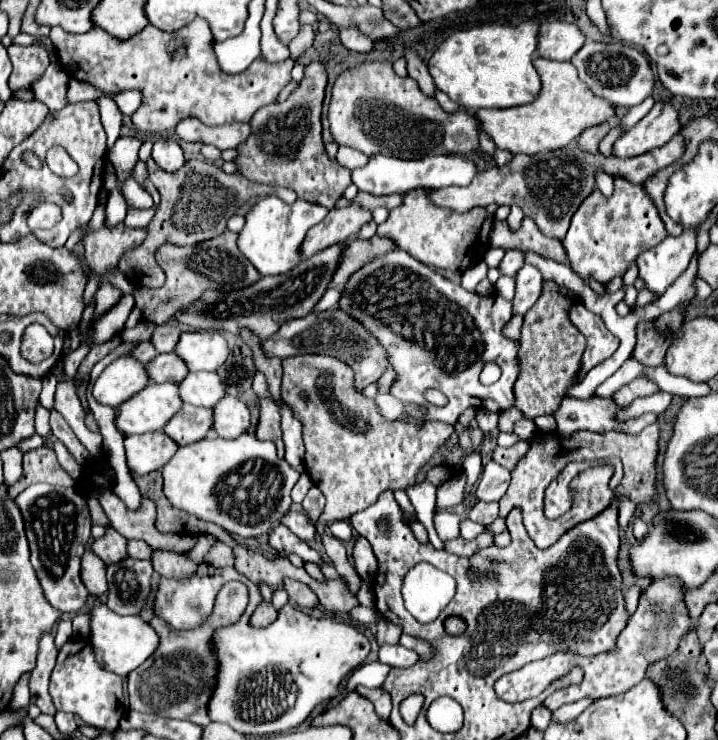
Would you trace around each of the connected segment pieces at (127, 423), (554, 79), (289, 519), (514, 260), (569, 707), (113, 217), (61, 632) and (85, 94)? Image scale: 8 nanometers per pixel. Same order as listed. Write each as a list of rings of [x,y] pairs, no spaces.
[[[150,382],[142,392],[120,406],[116,426],[124,434],[144,434],[162,430],[164,424],[182,408],[178,384]]]
[[[546,58],[534,60],[536,70],[542,78],[540,96],[524,106],[504,110],[478,110],[482,128],[492,136],[498,148],[512,154],[538,154],[546,150],[558,150],[568,146],[590,126],[610,122],[616,116],[616,106],[598,98],[580,78],[572,62],[554,62]]]
[[[288,512],[282,516],[280,522],[304,542],[312,542],[316,538],[316,526],[304,516],[304,512]]]
[[[508,250],[498,266],[502,276],[516,276],[516,272],[524,266],[524,254],[520,250]]]
[[[578,700],[578,702],[572,702],[572,704],[566,704],[566,706],[562,706],[562,708],[558,708],[554,714],[552,714],[552,722],[556,722],[556,724],[566,724],[566,722],[570,722],[570,720],[574,720],[580,712],[584,712],[584,708],[586,706],[590,706],[594,700]]]
[[[112,190],[108,196],[108,202],[106,202],[106,226],[114,228],[120,222],[124,222],[124,218],[126,218],[126,200],[124,200],[122,192]]]
[[[58,622],[58,630],[56,630],[56,646],[60,648],[66,640],[70,640],[72,636],[72,622]]]
[[[70,80],[70,86],[68,86],[68,102],[82,102],[82,100],[98,100],[98,98],[114,98],[116,94],[104,94],[104,92],[98,92],[98,88],[92,88],[88,82],[78,82],[78,80]]]

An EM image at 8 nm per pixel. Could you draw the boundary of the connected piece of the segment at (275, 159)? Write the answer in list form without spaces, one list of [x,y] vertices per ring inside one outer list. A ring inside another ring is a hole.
[[[312,62],[306,68],[306,78],[300,82],[298,90],[292,92],[284,102],[268,104],[260,108],[252,120],[250,120],[250,136],[246,142],[242,142],[236,150],[238,156],[234,158],[234,164],[238,168],[238,174],[252,182],[268,184],[268,186],[284,186],[298,194],[298,198],[314,204],[322,204],[326,208],[334,208],[336,200],[344,194],[344,190],[350,186],[350,170],[340,166],[338,162],[330,162],[324,142],[322,142],[322,100],[324,100],[324,88],[326,88],[326,70],[320,62]]]

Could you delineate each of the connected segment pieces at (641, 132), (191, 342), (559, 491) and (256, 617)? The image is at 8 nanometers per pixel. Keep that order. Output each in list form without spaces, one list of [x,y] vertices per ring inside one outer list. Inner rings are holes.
[[[656,102],[634,128],[616,140],[614,154],[618,158],[640,156],[652,148],[664,146],[672,136],[680,132],[680,128],[682,124],[674,106],[670,102]]]
[[[200,330],[200,332],[182,332],[174,352],[188,364],[192,372],[198,370],[216,372],[226,362],[230,348],[220,332]]]
[[[570,462],[566,464],[558,476],[548,484],[546,494],[544,494],[544,514],[548,518],[560,518],[568,508],[572,508],[572,490],[570,482],[586,468],[596,466],[596,464],[580,464],[580,462]]]
[[[262,602],[262,604],[256,608],[256,612],[252,614],[250,624],[256,626],[256,628],[266,628],[266,624],[272,624],[274,620],[276,620],[276,610],[270,608],[266,602]]]

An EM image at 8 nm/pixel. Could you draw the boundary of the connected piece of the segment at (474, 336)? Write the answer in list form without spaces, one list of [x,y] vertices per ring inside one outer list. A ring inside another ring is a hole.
[[[396,250],[386,258],[374,258],[370,264],[360,268],[348,282],[338,302],[340,310],[360,320],[386,348],[392,368],[398,372],[398,380],[392,386],[392,396],[402,402],[426,404],[424,392],[434,388],[448,396],[448,406],[428,406],[428,420],[440,420],[446,424],[456,424],[466,408],[484,408],[490,412],[502,412],[514,406],[514,382],[520,374],[518,360],[518,340],[508,340],[502,336],[502,326],[512,318],[512,302],[500,294],[478,296],[452,284],[442,274],[414,260],[408,252]],[[486,362],[494,362],[502,368],[502,378],[494,386],[484,386],[480,382],[480,372]]]

